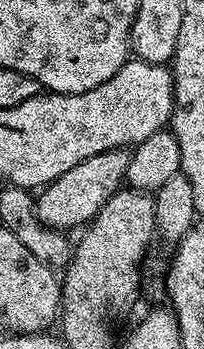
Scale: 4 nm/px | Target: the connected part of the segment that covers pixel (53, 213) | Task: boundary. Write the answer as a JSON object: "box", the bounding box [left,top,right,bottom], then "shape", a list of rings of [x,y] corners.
{"box":[37,149,130,231],"shape":[[[113,149],[92,155],[92,159],[84,159],[84,163],[76,163],[72,171],[64,171],[64,175],[57,177],[37,194],[39,221],[47,229],[63,231],[85,226],[100,211],[100,207],[112,199],[114,192],[123,188],[129,162],[130,153],[126,149]]]}

